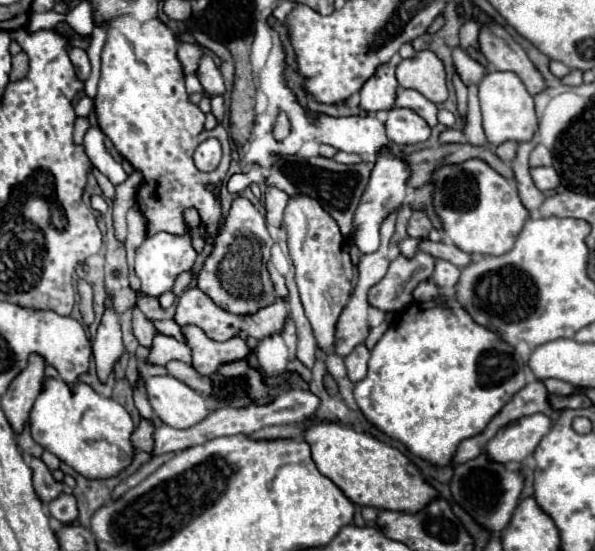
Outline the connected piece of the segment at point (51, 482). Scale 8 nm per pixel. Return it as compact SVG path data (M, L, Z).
M29 459L29 467L33 471L33 485L35 485L35 493L37 497L47 505L53 499L57 499L63 493L63 483L55 481L51 471L47 469L47 465L41 459Z

